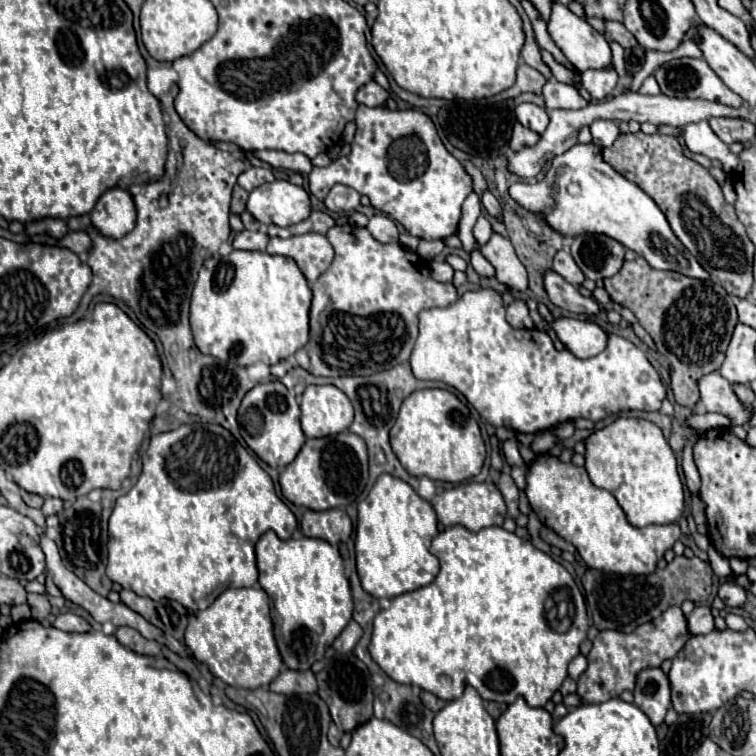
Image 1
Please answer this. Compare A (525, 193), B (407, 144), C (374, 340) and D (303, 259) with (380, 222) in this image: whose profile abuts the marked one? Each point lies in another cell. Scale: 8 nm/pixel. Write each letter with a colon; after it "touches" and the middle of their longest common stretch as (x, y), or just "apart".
A: apart
B: touches (388, 216)
C: touches (376, 237)
D: apart

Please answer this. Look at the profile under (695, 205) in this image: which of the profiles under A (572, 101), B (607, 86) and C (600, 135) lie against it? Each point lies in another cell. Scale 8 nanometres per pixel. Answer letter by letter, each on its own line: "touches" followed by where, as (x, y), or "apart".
A: apart
B: apart
C: touches (612, 143)

